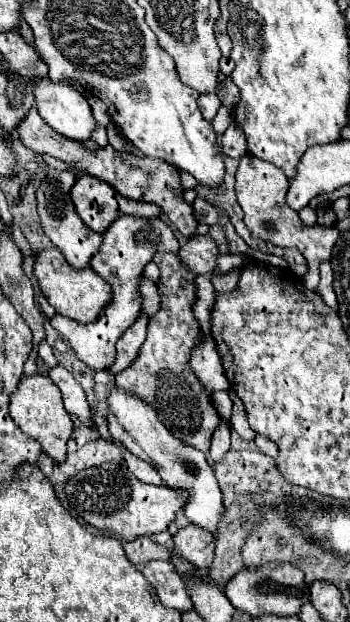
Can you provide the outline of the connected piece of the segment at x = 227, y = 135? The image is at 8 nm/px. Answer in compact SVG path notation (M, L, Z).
M234 122L228 126L228 130L222 134L222 152L230 158L242 158L248 152L248 144L246 144L246 136L242 132L242 128Z

